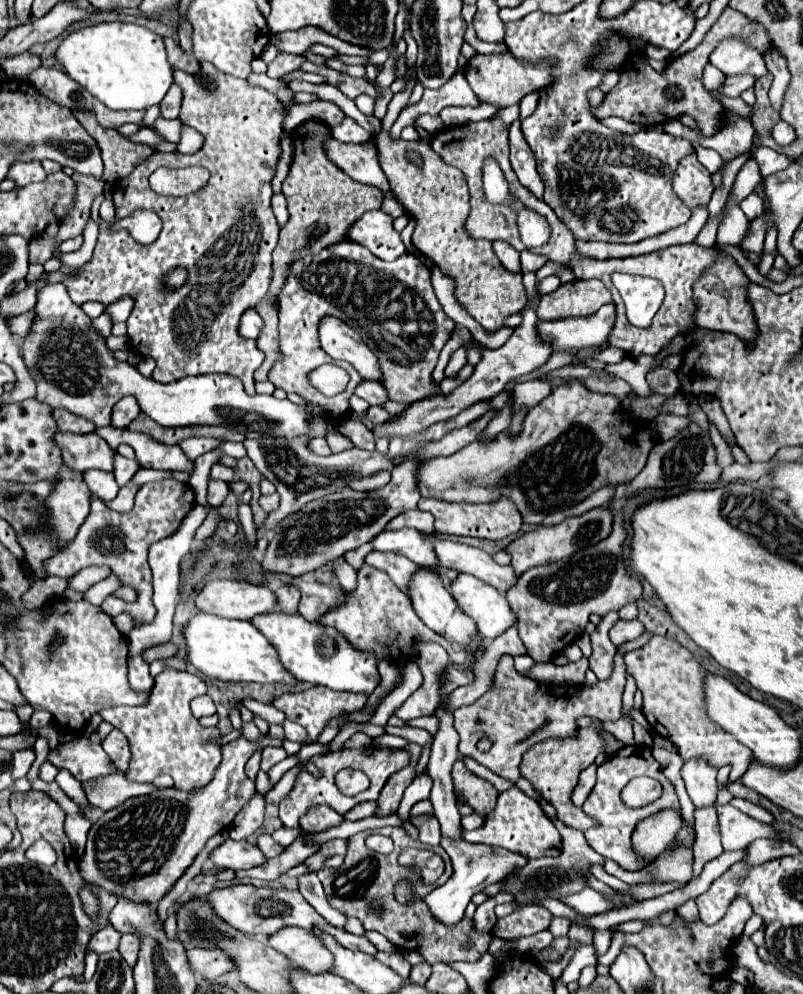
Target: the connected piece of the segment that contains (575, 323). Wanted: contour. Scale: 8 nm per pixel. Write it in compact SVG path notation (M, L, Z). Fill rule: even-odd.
M614 304L602 306L590 318L560 318L540 322L540 336L554 340L554 350L578 350L582 346L604 346L616 322Z

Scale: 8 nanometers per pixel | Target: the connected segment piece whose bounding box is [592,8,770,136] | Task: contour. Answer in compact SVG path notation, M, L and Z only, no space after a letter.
M726 8L722 12L722 16L718 18L718 22L706 34L704 42L700 46L696 46L694 50L686 52L684 56L680 56L678 60L668 62L668 66L662 72L656 72L654 68L650 68L641 54L630 56L620 67L620 82L614 86L614 90L610 90L606 94L606 98L602 100L602 104L598 108L592 108L592 114L596 118L620 116L620 118L624 118L628 122L636 122L644 128L654 126L654 124L662 124L662 122L676 118L680 114L690 114L692 118L696 118L698 128L704 134L708 134L708 136L716 134L720 130L720 116L724 112L724 106L720 102L712 100L712 96L704 88L702 72L704 72L704 66L708 64L710 54L720 44L720 40L738 38L738 36L744 38L746 44L750 44L752 48L756 46L756 50L762 54L768 52L768 48L770 48L768 36L766 36L764 28L760 28L760 24L752 24L740 12Z

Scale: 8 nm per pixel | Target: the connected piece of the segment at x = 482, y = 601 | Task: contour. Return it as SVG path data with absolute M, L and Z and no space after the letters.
M458 574L450 584L450 594L460 610L476 622L480 636L486 640L494 640L516 624L516 616L510 612L506 596L474 576Z

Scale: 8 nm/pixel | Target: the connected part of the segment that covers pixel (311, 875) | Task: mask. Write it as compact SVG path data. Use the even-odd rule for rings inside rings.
M308 872L308 874L300 876L300 878L298 878L298 890L300 890L300 894L304 896L304 900L306 900L308 904L312 904L312 908L314 908L328 924L332 924L332 926L344 930L344 926L346 926L346 916L344 916L342 912L334 910L334 908L328 904L328 900L326 900L326 896L324 896L324 890L322 890L322 884L320 884L316 872Z

